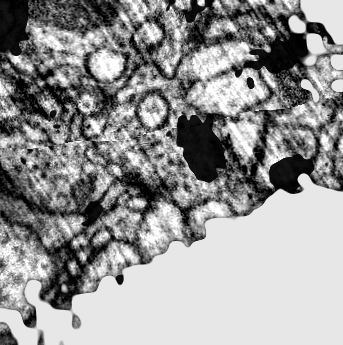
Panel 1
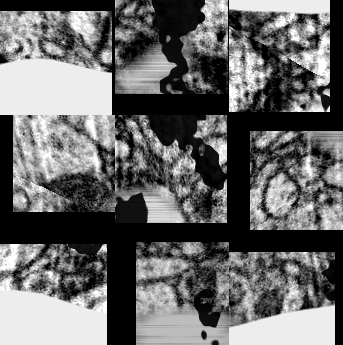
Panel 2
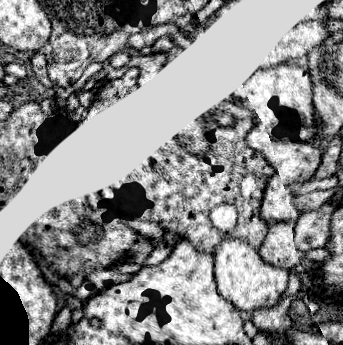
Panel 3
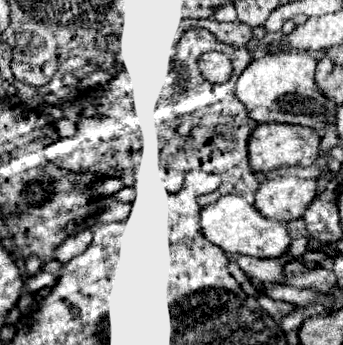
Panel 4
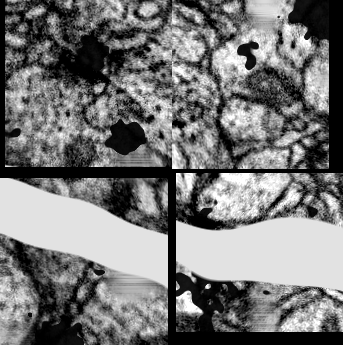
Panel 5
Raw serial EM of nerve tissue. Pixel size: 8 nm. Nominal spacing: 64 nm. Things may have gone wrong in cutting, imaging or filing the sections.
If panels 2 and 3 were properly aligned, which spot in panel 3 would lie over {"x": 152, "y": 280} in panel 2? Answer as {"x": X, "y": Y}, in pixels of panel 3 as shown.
{"x": 280, "y": 65}

